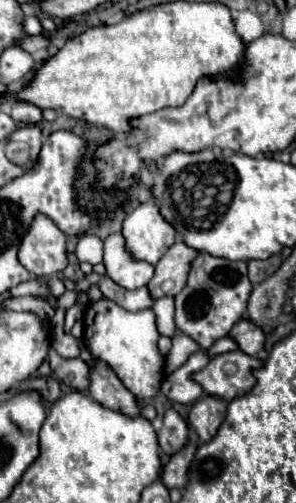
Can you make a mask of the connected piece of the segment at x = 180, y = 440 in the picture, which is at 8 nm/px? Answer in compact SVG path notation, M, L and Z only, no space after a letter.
M167 411L165 419L163 419L163 427L159 431L159 447L167 453L167 455L175 455L177 451L181 451L181 447L185 447L189 439L189 425L181 419L181 415L177 411Z

